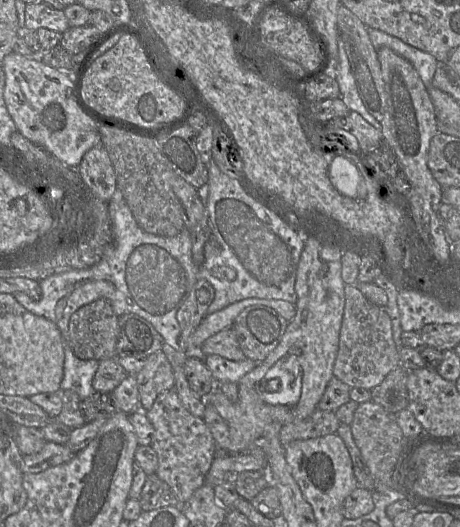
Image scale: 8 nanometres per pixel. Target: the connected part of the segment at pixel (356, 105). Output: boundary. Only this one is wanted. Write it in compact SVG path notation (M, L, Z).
M338 32L338 66L336 68L336 80L340 89L340 98L350 111L359 113L370 125L377 130L382 125L367 111L358 90L354 75L351 71L349 60Z

